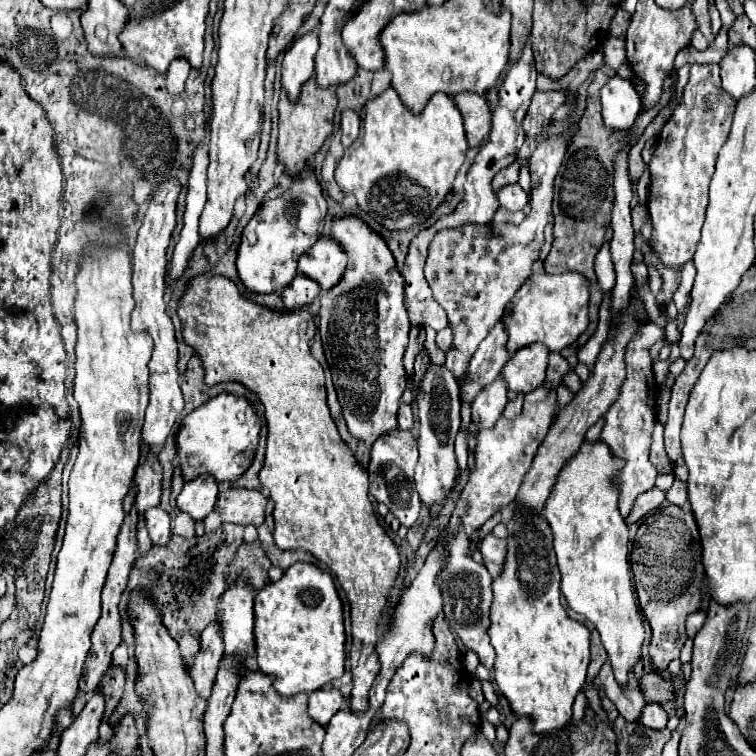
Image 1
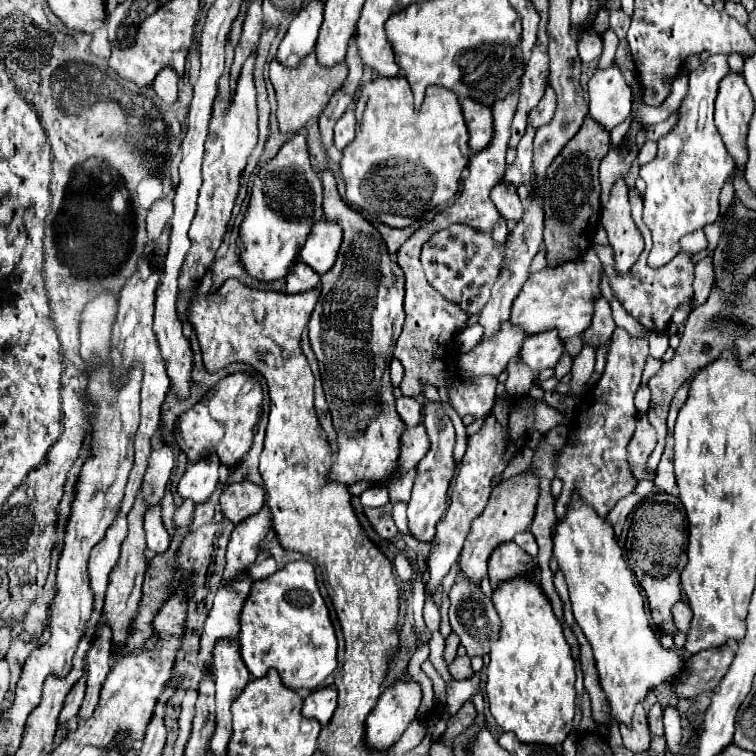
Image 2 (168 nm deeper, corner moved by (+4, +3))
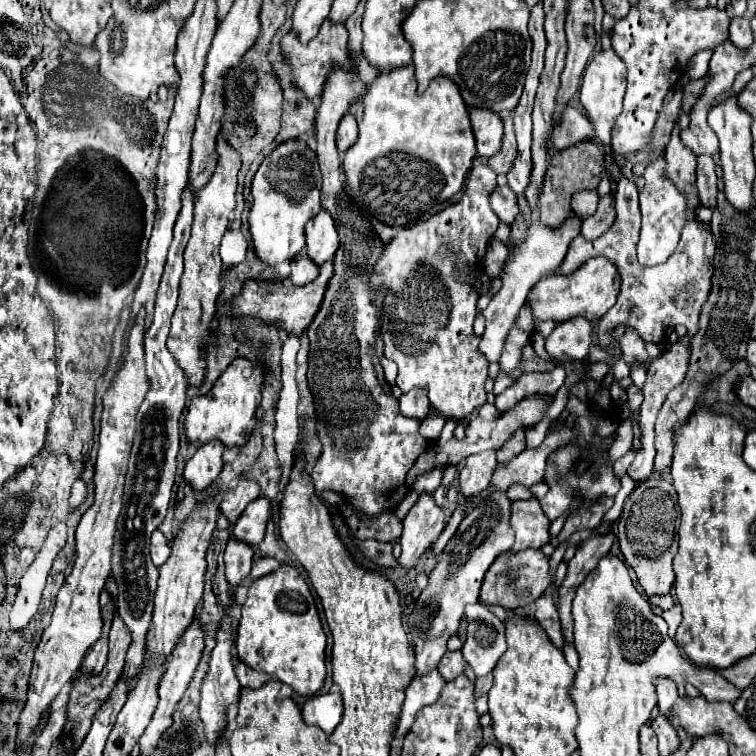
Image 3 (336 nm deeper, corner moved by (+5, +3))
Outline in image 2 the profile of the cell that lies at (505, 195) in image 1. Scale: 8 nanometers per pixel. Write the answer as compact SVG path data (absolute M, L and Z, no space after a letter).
M500 181L500 183L492 189L490 199L494 201L494 205L496 205L496 209L500 211L500 215L506 217L506 219L514 219L514 221L516 221L516 219L520 219L522 213L524 213L524 203L520 201L520 197L518 197L518 193L516 193L516 185L512 185L512 183Z

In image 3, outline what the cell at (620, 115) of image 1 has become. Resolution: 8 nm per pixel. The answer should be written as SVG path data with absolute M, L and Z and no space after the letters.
M601 49L593 55L593 59L589 61L585 75L581 79L581 93L579 93L581 105L585 107L591 123L593 123L595 135L603 141L603 145L609 145L613 121L623 109L623 95L625 95L625 81L627 81L625 75L627 75L625 63L619 59L619 55L613 49Z

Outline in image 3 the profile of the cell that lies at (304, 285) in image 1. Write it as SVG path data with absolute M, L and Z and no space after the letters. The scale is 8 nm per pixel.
M299 253L299 257L291 261L291 279L295 285L307 285L317 275L319 275L319 267L305 253Z

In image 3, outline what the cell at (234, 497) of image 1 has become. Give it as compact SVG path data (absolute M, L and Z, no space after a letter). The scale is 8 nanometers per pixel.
M241 479L237 483L237 487L229 489L225 495L223 495L223 501L221 501L221 513L229 519L229 523L233 525L239 515L243 513L243 509L255 501L257 497L261 495L261 489L255 481L249 481L249 479Z

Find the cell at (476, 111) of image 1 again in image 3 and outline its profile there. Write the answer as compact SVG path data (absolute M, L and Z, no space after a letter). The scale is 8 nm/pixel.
M471 109L471 125L477 139L477 153L483 159L493 157L501 149L503 121L489 109Z

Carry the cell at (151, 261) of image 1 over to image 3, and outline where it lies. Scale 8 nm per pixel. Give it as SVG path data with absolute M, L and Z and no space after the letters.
M145 313L137 315L135 325L127 335L121 367L103 399L105 407L101 415L99 455L97 455L95 479L93 479L95 501L81 517L81 523L77 527L77 555L75 555L73 571L67 575L63 587L57 593L51 625L45 627L41 643L35 651L27 703L19 723L19 737L17 737L19 743L23 743L33 733L33 729L39 725L43 717L43 711L57 697L61 687L71 683L75 669L79 669L79 665L83 663L89 645L93 645L99 639L103 627L103 617L99 609L99 591L103 589L111 571L111 547L113 547L117 517L123 507L121 495L123 495L127 459L131 453L131 439L135 435L135 415L149 389L145 375L145 351L143 351L143 317Z

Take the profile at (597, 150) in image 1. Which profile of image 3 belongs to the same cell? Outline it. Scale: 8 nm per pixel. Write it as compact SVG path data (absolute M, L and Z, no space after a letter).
M583 141L579 145L573 145L571 149L565 151L557 151L545 171L545 179L543 179L543 189L539 195L539 211L541 211L541 223L549 225L549 227L557 227L561 225L569 215L571 215L571 195L577 191L585 191L585 189L597 189L599 179L595 177L595 169L599 167L597 163L597 155L603 149L603 145L595 145L593 141Z

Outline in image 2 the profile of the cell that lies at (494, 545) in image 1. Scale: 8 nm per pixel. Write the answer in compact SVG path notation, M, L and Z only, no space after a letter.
M514 541L498 545L492 551L492 557L488 559L488 577L492 587L520 573L530 573L532 569L534 569L532 557L526 551L522 551Z

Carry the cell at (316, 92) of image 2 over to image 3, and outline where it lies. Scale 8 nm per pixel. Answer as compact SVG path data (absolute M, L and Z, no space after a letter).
M325 19L317 37L311 41L311 43L299 43L297 39L297 33L295 31L289 31L283 39L281 39L281 45L283 45L283 51L285 51L285 57L287 61L291 63L293 67L293 75L295 75L295 83L305 91L305 95L309 99L315 99L315 97L321 97L323 93L323 87L325 87L325 81L327 81L327 75L331 73L331 67L333 63L345 63L347 61L347 29L345 25L335 25L333 21Z

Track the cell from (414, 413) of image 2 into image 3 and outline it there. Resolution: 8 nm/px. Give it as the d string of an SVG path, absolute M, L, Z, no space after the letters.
M411 389L411 393L403 393L399 397L399 409L405 417L423 419L429 413L429 401L427 401L427 389Z

